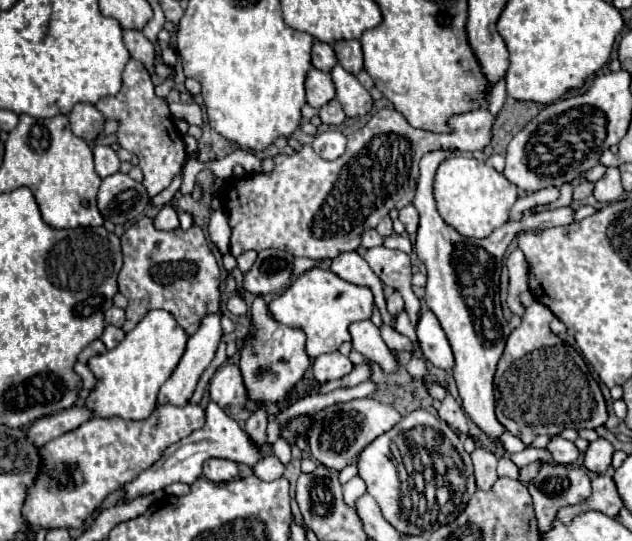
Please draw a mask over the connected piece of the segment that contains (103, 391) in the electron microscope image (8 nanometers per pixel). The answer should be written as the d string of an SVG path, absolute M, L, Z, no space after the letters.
M149 310L145 318L125 334L125 340L119 346L89 360L89 368L97 378L97 388L89 394L87 406L91 406L93 414L101 418L121 416L127 420L147 420L155 410L161 384L177 368L187 340L187 332L177 324L171 312Z

